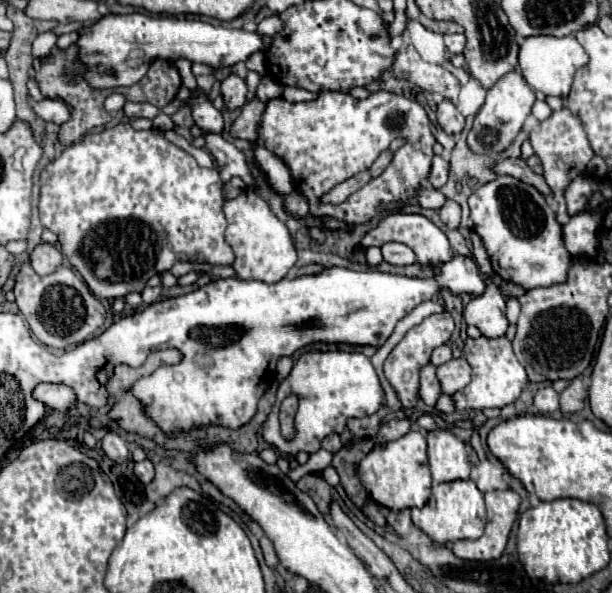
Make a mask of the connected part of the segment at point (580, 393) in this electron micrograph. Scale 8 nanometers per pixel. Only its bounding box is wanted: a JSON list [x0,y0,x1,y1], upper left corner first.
[560,376,586,414]

